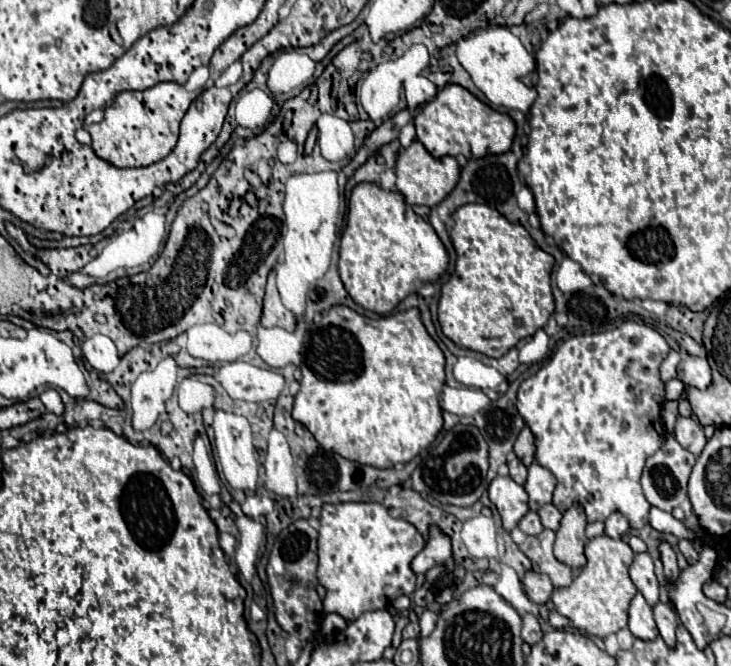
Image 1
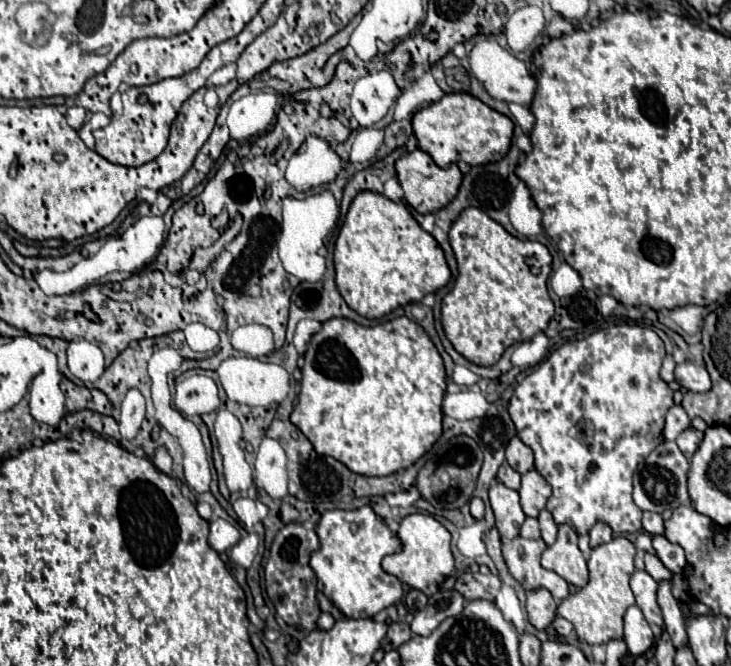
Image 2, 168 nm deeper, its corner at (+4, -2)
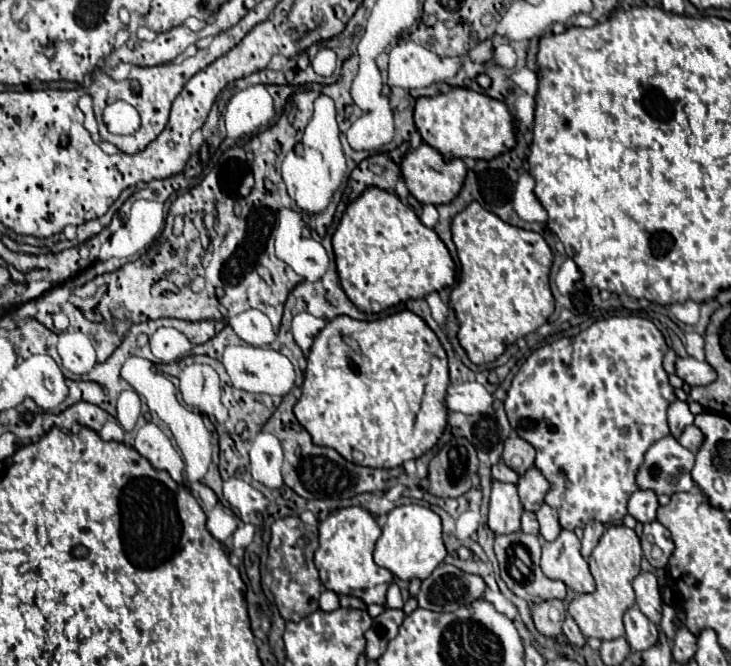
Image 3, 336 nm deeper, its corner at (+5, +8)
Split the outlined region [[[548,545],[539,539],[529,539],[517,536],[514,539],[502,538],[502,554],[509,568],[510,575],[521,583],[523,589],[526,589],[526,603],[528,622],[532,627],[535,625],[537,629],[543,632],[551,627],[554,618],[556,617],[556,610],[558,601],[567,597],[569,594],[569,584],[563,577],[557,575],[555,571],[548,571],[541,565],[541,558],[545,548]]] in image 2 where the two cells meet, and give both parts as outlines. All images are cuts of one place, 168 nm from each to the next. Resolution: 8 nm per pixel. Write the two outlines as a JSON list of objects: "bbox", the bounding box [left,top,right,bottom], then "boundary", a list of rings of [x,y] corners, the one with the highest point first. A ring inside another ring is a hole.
[{"bbox":[502,538,570,601],"boundary":[[[502,538],[502,554],[510,575],[513,575],[526,591],[543,587],[549,590],[553,598],[560,601],[570,595],[569,584],[555,571],[548,571],[541,565],[547,546],[542,538]]]},{"bbox":[524,587,558,632],"boundary":[[[538,587],[537,590],[528,590],[524,604],[531,627],[533,623],[537,629],[540,629],[537,632],[543,632],[551,627],[556,617],[558,601],[553,598],[553,595],[550,595],[549,590],[545,590],[543,587]]]}]

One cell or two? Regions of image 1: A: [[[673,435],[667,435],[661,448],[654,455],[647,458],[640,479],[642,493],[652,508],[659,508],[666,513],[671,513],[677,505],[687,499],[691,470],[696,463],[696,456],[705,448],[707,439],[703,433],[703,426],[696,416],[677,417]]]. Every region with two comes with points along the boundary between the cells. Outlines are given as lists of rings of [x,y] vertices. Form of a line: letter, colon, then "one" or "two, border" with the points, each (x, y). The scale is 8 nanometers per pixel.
A: two, border (673, 434), (674, 438), (695, 456)

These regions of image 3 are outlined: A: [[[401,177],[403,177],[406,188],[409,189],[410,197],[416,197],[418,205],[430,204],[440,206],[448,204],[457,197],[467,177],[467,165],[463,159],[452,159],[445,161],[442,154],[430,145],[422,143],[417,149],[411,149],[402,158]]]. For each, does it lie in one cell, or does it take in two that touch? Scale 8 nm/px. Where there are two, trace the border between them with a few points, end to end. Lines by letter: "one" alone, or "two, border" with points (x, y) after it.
A: one

